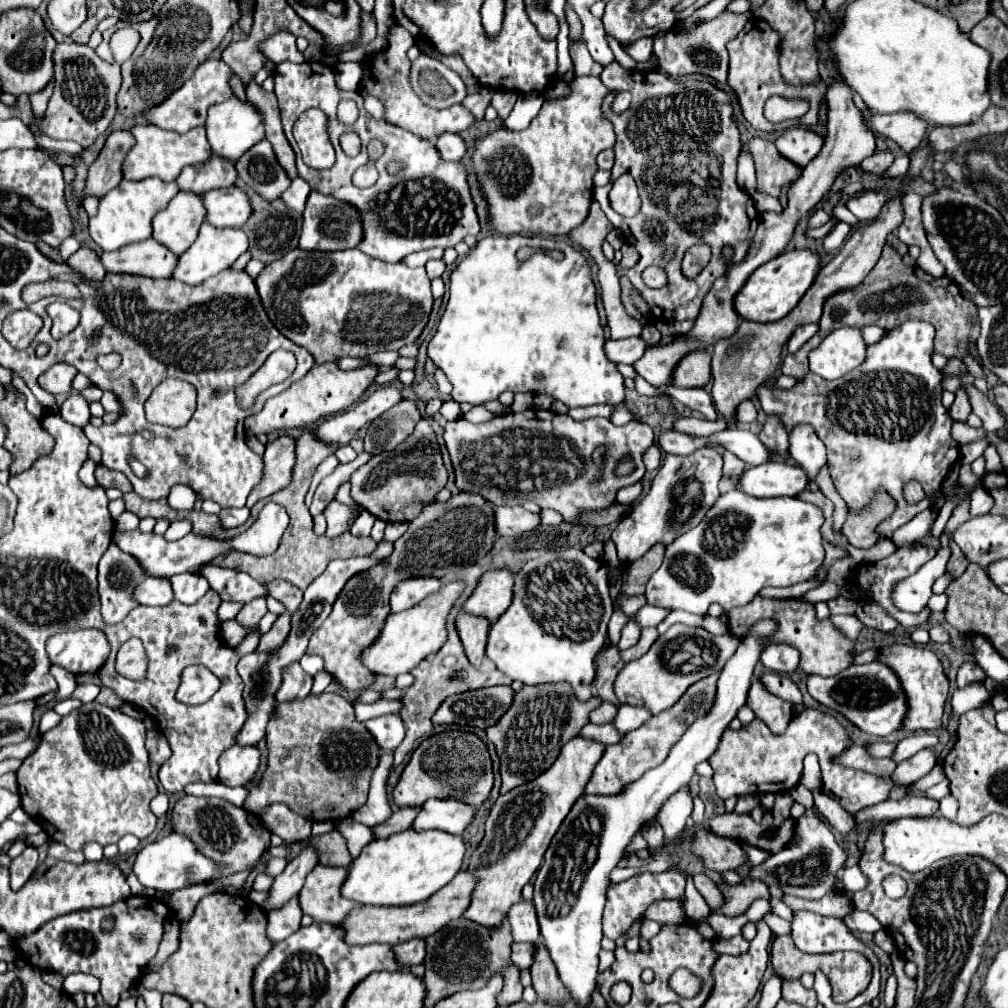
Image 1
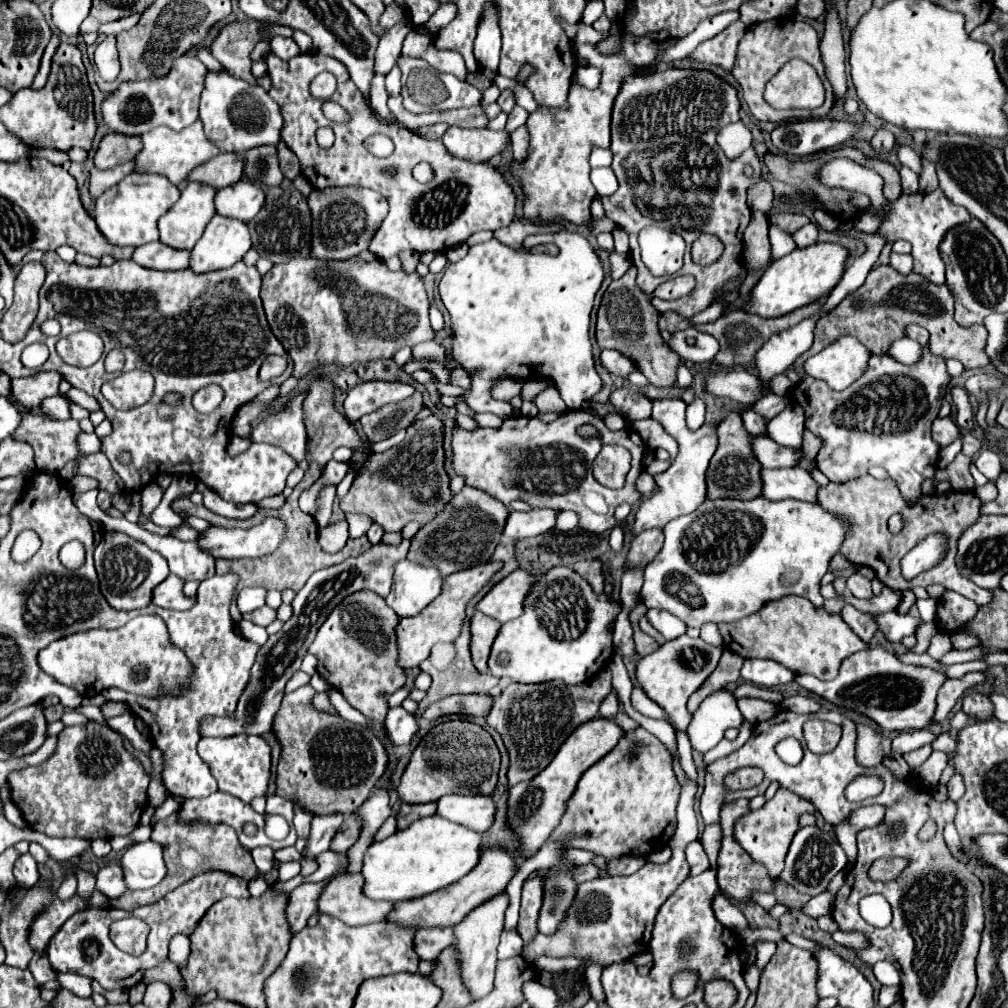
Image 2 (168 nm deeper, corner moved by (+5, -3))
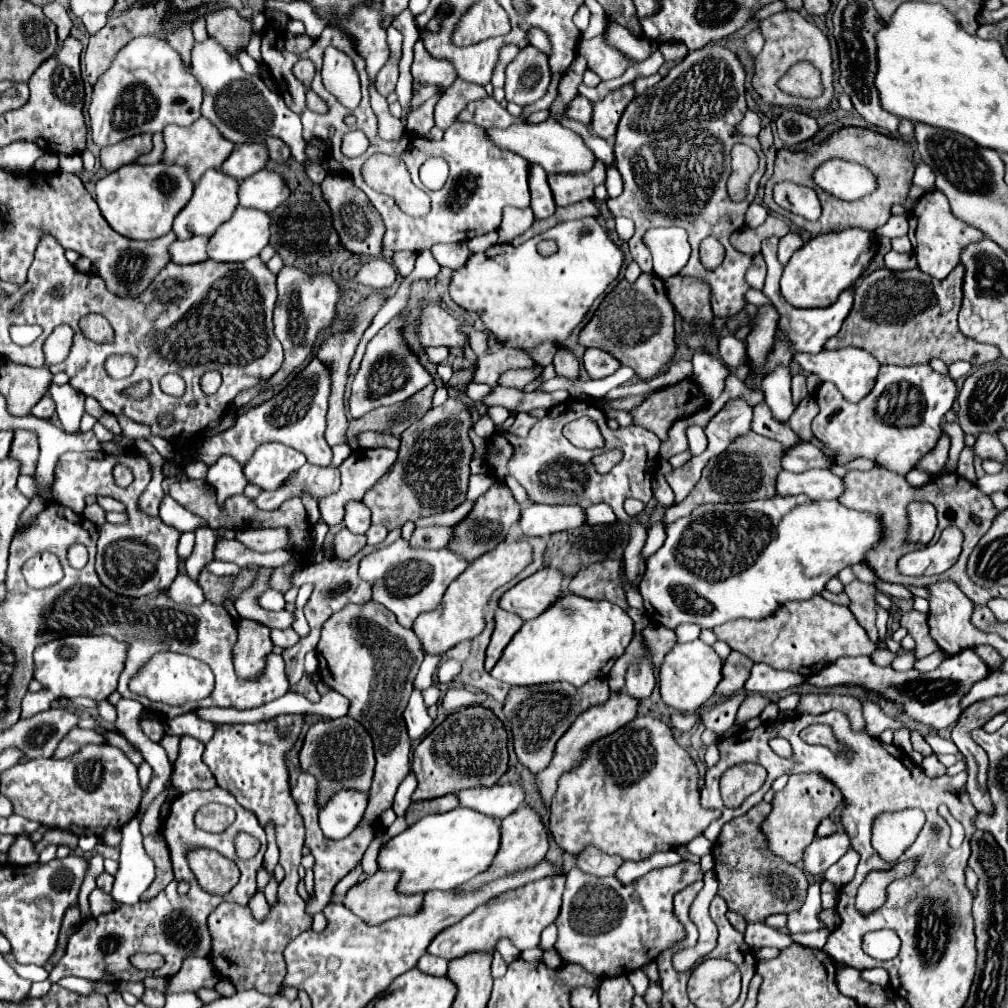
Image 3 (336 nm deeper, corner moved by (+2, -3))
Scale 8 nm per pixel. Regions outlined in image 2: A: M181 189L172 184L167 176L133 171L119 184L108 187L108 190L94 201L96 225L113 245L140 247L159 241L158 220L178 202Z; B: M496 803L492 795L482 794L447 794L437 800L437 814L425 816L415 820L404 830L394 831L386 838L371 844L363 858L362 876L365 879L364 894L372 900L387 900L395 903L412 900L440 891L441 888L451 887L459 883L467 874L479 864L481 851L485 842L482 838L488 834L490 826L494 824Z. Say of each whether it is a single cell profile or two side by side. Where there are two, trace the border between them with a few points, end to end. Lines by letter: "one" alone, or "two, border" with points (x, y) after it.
A: one
B: two, border (436, 814), (441, 815), (445, 819), (475, 828), (485, 834)

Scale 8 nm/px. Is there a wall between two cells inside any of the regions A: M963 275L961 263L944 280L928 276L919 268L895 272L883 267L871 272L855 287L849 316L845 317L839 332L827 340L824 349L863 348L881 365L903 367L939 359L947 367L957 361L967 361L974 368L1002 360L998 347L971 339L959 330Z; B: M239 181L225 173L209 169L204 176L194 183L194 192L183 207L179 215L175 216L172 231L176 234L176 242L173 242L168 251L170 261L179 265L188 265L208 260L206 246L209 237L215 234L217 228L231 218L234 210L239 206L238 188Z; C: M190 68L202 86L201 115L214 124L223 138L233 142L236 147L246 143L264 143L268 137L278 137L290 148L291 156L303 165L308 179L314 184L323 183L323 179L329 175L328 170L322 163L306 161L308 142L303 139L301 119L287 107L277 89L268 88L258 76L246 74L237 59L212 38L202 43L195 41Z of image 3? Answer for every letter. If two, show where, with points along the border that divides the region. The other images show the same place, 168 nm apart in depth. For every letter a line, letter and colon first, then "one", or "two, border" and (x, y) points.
A: one
B: two, border (208, 237), (206, 235), (193, 235), (186, 239), (176, 240)
C: one

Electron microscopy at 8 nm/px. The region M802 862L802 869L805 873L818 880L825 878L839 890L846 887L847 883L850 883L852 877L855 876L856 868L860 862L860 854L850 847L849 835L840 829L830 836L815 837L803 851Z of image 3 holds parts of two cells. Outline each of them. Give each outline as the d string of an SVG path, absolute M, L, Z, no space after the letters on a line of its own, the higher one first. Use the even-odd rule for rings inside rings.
M843 829L825 837L815 837L803 851L803 871L821 880L827 869L839 862L850 848L849 835Z
M850 847L839 862L827 869L824 878L832 882L838 890L844 888L855 876L859 862L860 854Z

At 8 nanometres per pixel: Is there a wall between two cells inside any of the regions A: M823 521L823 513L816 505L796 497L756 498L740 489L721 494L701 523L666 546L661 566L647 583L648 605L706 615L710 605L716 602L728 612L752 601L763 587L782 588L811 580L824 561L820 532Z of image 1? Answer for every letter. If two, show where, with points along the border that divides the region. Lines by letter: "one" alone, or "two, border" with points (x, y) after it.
A: one

